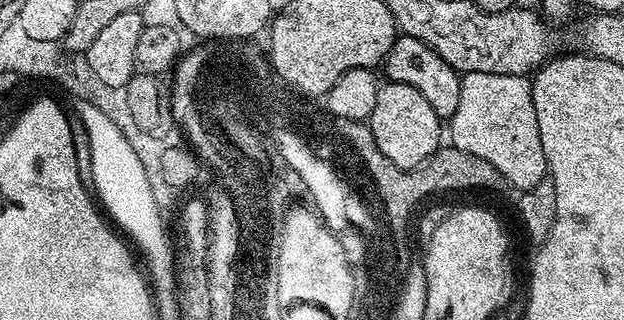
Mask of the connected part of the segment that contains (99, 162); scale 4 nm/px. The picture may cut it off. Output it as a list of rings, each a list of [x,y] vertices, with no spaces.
[[[80,98],[73,104],[75,104],[74,111],[78,114],[78,122],[84,127],[89,139],[92,173],[90,181],[99,204],[106,213],[108,208],[107,216],[117,226],[120,224],[132,236],[131,240],[136,245],[141,242],[148,245],[148,253],[152,253],[151,259],[156,261],[156,273],[168,273],[169,249],[164,249],[166,225],[160,218],[162,205],[154,199],[154,191],[151,190],[152,181],[146,173],[143,156],[134,151],[133,145],[122,131],[98,107],[91,106],[88,100]]]

